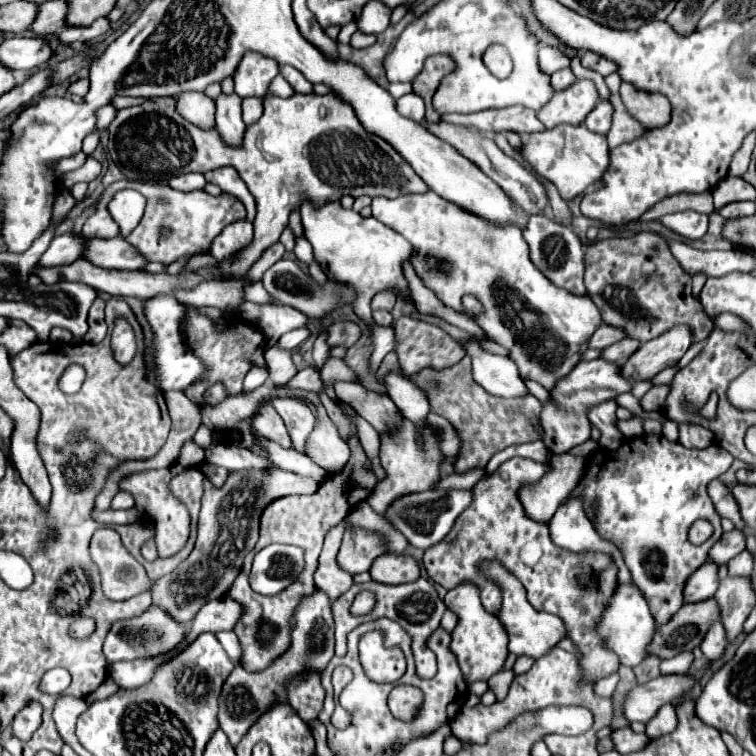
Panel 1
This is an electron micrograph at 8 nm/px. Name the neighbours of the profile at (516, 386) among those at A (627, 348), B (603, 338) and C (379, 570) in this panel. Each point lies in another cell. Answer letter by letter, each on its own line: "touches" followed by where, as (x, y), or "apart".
A: apart
B: apart
C: apart

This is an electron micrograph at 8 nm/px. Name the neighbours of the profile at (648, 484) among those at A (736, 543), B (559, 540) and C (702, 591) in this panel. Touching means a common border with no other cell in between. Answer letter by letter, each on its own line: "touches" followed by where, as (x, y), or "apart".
A: touches (712, 545)
B: touches (600, 536)
C: touches (686, 580)

